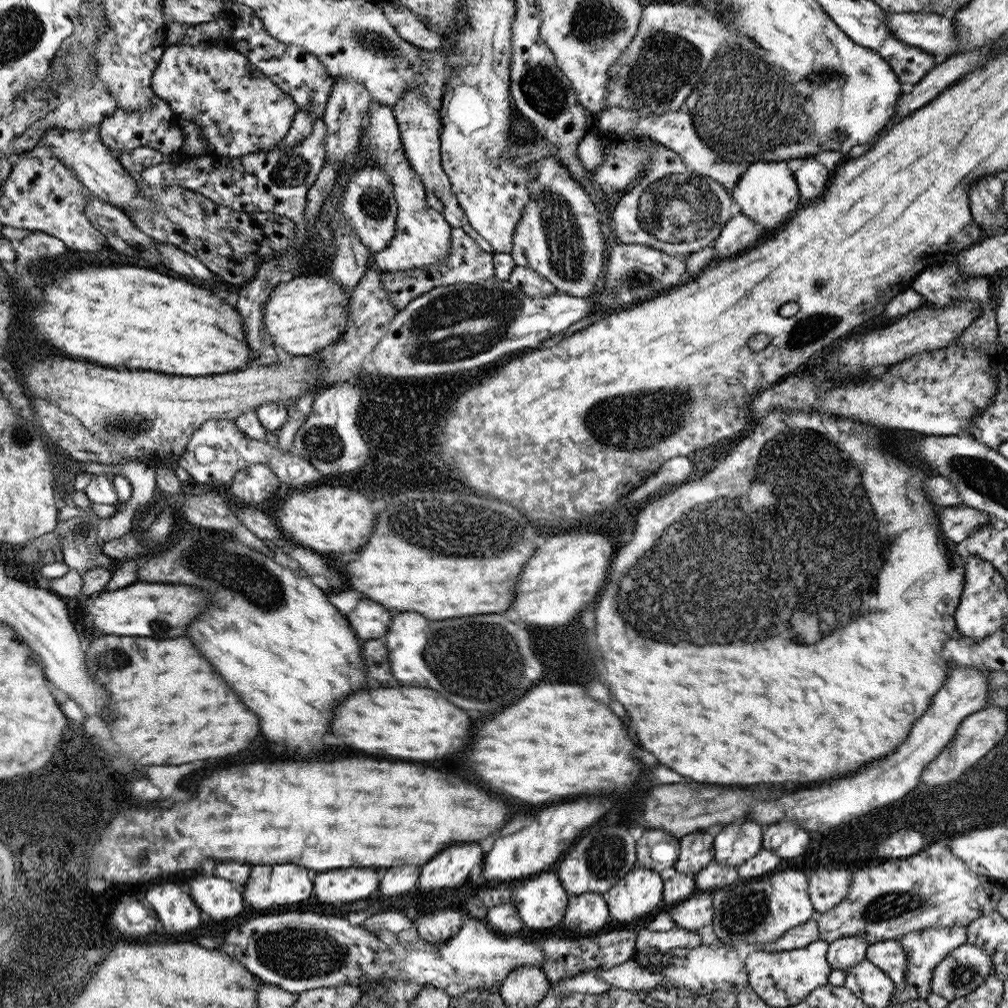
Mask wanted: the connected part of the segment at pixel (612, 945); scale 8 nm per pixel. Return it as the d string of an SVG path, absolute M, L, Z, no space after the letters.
M612 927L610 932L600 932L600 934L588 936L588 938L572 938L572 936L548 938L548 940L544 940L542 949L540 949L545 952L542 969L551 985L558 984L566 978L572 978L579 972L608 970L634 956L637 936L636 930L614 930Z

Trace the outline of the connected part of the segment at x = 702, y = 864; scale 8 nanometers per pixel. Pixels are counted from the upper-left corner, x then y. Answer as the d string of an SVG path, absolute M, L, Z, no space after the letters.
M697 831L680 838L679 858L674 869L678 873L696 875L701 869L706 869L714 861L714 833Z

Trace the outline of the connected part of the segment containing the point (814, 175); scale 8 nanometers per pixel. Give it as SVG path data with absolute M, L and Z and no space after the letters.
M807 159L793 172L798 185L799 208L806 207L826 190L832 173L816 159Z

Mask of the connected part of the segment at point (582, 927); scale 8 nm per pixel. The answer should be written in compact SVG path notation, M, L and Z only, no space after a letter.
M587 892L570 896L565 917L560 924L568 932L587 932L600 930L610 918L608 904L603 894Z

